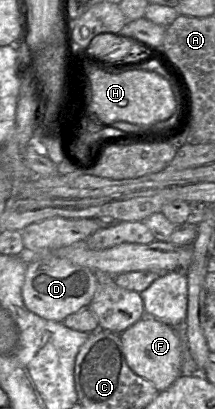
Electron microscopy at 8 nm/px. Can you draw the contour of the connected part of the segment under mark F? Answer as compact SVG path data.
M143 316L120 334L127 364L132 371L150 381L161 392L169 388L182 375L181 363L184 333L153 316Z

